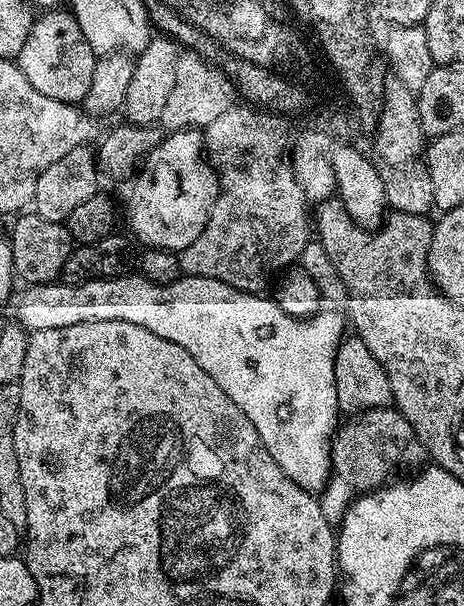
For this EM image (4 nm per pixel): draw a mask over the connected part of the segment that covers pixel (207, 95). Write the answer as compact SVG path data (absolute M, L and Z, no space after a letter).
M178 53L175 59L175 88L171 90L171 96L163 107L159 125L166 134L178 133L184 129L203 131L234 104L233 84L222 70L209 61L204 61L202 57L183 57Z

